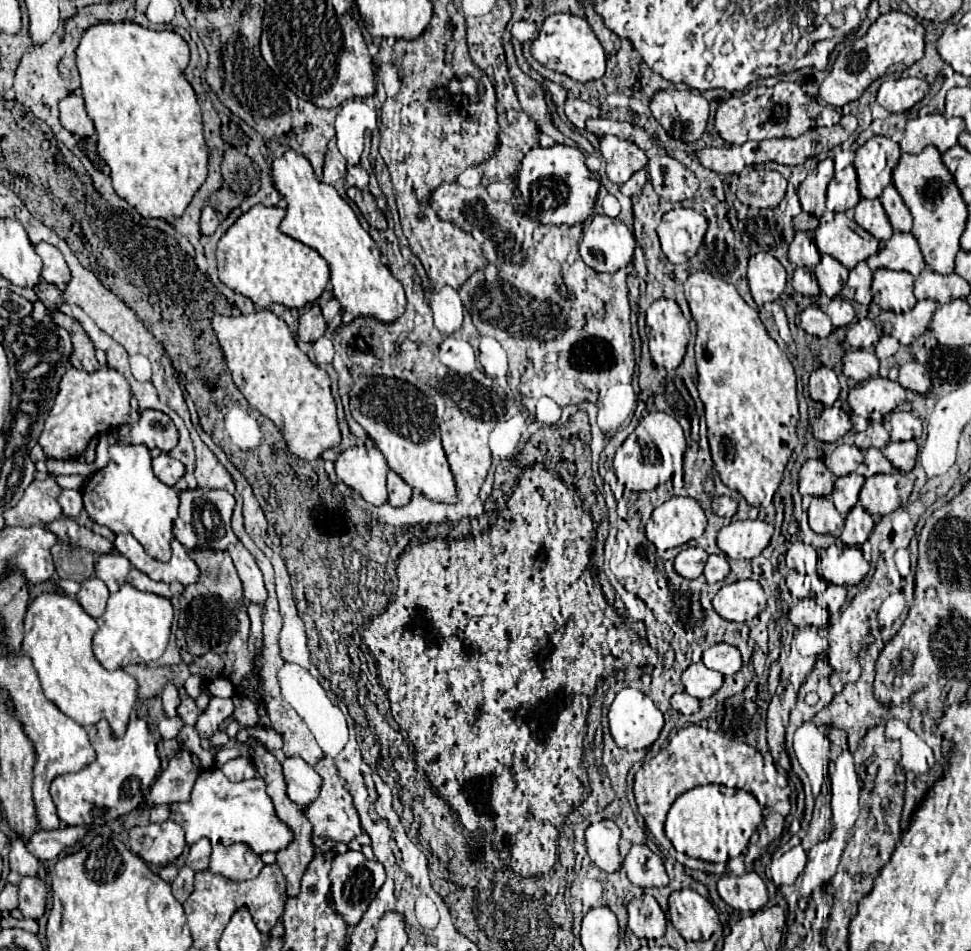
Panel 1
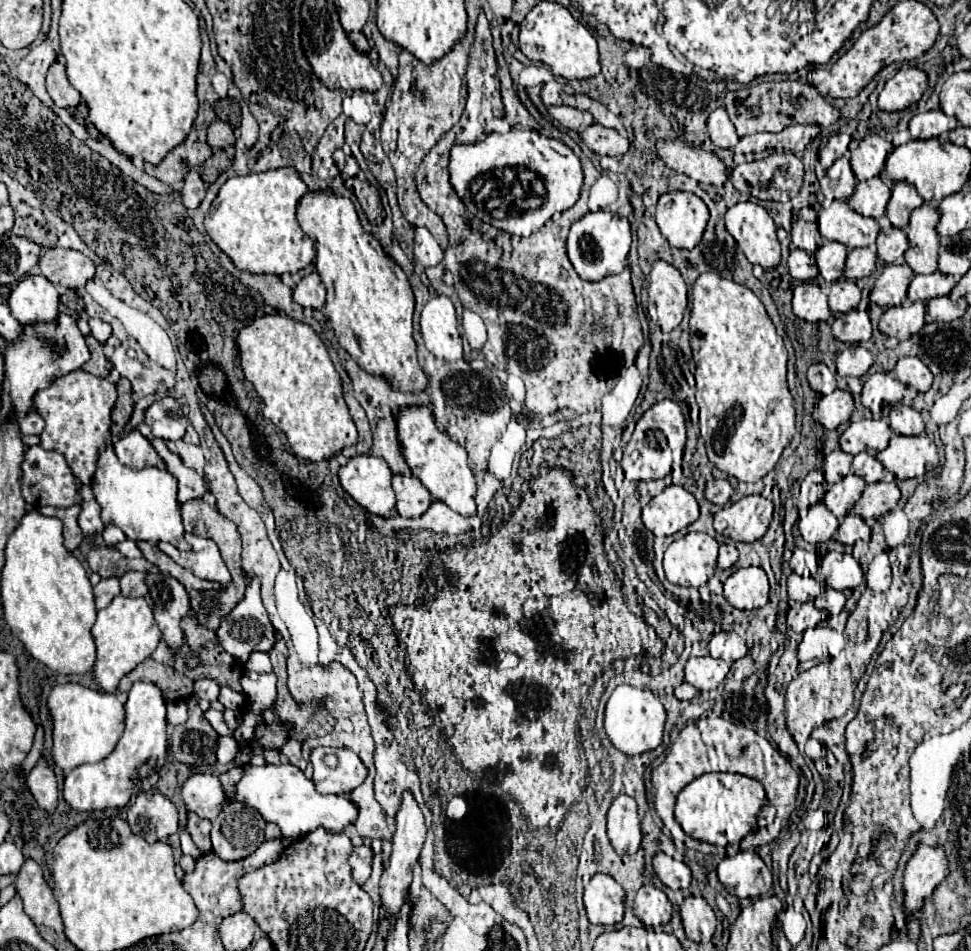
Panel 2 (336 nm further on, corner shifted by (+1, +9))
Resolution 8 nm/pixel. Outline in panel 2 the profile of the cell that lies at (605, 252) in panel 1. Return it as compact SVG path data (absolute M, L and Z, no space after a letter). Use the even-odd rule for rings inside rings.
M598 210L598 212L588 212L570 226L566 238L566 250L576 274L582 280L598 282L610 274L620 274L626 268L630 242L632 242L632 232L628 220L624 216Z

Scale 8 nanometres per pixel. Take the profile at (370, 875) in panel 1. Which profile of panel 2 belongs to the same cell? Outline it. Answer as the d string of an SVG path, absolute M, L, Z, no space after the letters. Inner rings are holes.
M356 846L350 856L352 866L352 878L358 886L362 886L370 876L370 864L372 864L372 850L368 846Z

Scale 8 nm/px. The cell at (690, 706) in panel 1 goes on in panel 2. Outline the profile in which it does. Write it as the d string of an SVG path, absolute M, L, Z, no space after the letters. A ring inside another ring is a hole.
M682 682L680 686L676 686L676 688L674 688L674 694L676 694L676 698L678 698L678 700L692 700L694 696L698 696L698 694L700 694L700 690L698 690L698 688L694 688L694 686L690 686L688 682Z

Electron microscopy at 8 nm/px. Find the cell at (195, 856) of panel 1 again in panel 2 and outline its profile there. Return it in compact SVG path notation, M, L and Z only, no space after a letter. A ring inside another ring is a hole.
M194 812L186 814L186 830L190 832L194 844L202 850L202 852L210 852L210 820L196 816Z

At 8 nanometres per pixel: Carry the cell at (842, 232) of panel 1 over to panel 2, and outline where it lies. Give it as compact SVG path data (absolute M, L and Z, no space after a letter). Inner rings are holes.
M834 200L830 208L826 208L818 216L820 234L828 240L836 240L850 248L872 246L878 236L878 222L874 218L866 218L854 212L844 200Z

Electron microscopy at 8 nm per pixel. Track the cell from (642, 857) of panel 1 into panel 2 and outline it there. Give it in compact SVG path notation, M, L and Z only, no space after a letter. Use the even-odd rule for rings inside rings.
M656 854L654 856L654 872L672 890L684 890L692 882L690 868L684 862L674 860L666 854Z

